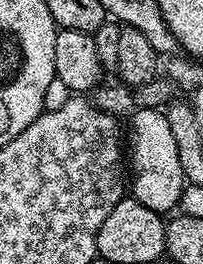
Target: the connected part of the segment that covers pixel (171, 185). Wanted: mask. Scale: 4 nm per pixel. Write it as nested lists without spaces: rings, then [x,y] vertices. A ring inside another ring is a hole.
[[[135,109],[129,120],[127,146],[128,149],[129,146],[133,149],[131,196],[139,200],[143,208],[151,208],[151,212],[162,216],[168,215],[180,207],[181,197],[187,185],[183,164],[179,160],[179,148],[175,144],[175,132],[171,132],[171,124],[167,124],[167,116],[160,109]]]

